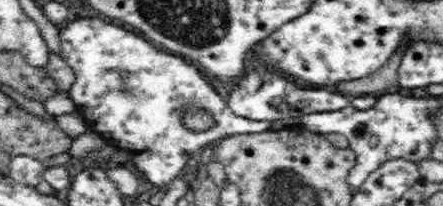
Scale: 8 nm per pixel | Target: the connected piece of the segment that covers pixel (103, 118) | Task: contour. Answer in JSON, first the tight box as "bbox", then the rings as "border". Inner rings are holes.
{"bbox":[61,19,272,185],"border":[[[77,19],[69,23],[61,31],[61,57],[74,71],[75,83],[67,92],[74,105],[83,116],[88,128],[100,132],[114,149],[123,149],[131,155],[135,167],[145,173],[145,177],[153,185],[169,185],[173,178],[187,168],[185,157],[197,153],[203,145],[232,136],[245,134],[257,129],[261,132],[270,129],[272,122],[260,121],[254,123],[250,119],[239,117],[231,112],[228,103],[215,91],[211,83],[193,64],[179,55],[169,54],[157,49],[140,35],[133,35],[117,25],[109,25],[101,19]],[[189,109],[198,109],[213,118],[213,126],[205,131],[189,129],[184,117]]]}

